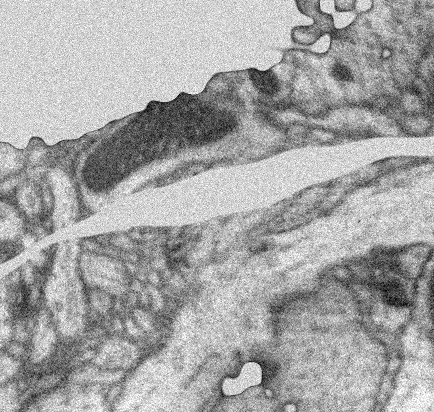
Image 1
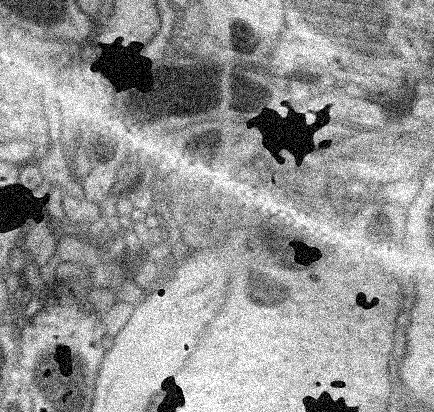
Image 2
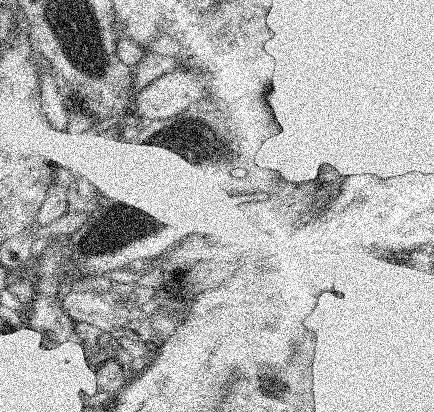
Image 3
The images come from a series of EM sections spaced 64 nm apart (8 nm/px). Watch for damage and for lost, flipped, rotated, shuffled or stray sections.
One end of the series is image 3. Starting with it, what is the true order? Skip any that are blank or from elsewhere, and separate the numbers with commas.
3, 1, 2

